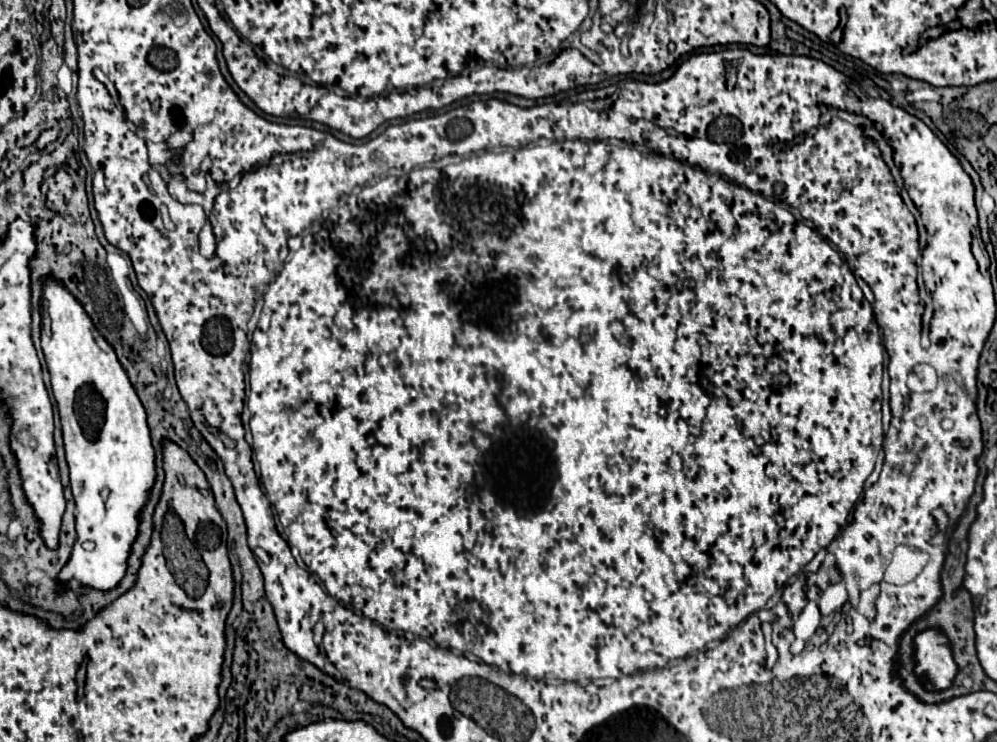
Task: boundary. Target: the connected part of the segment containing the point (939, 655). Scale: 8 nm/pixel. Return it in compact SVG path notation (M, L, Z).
M927 629L915 637L915 673L927 689L947 689L953 683L957 665L949 639L939 629Z

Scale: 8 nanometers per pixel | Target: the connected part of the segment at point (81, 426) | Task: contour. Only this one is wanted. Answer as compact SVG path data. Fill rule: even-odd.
M43 277L41 349L59 409L77 505L77 541L59 581L77 579L95 589L113 589L125 575L129 549L137 537L137 517L155 481L147 415L115 349L95 329L79 301L67 293L67 287L53 277Z

